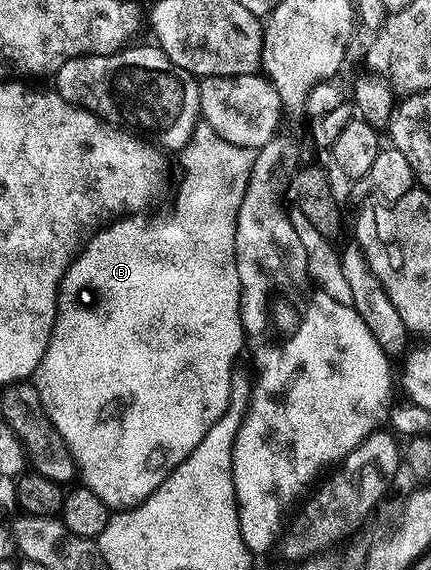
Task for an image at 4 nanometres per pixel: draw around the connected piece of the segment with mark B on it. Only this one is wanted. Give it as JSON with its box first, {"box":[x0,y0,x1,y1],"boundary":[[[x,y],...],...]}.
{"box":[35,121,254,509],"boundary":[[[201,121],[197,124],[189,146],[184,152],[185,176],[177,187],[170,215],[149,215],[150,213],[129,213],[99,231],[88,236],[85,247],[77,254],[77,259],[67,269],[60,289],[57,290],[57,316],[53,332],[49,338],[43,359],[39,361],[35,380],[41,386],[39,406],[45,416],[53,422],[55,429],[63,437],[73,462],[77,464],[80,482],[90,487],[110,509],[124,509],[142,503],[182,461],[207,437],[207,429],[223,417],[229,404],[231,373],[238,366],[237,354],[246,346],[245,330],[241,324],[241,282],[237,268],[235,235],[239,205],[245,196],[249,178],[253,172],[254,152],[224,140],[213,131],[211,125]]]}

